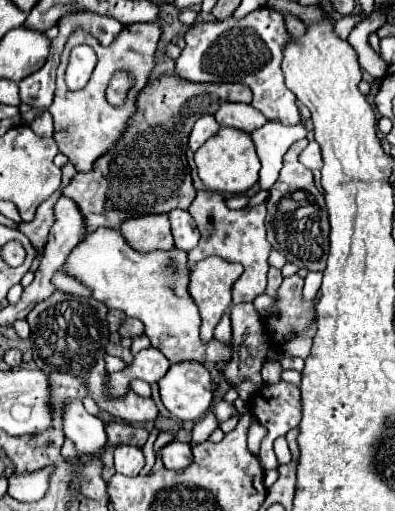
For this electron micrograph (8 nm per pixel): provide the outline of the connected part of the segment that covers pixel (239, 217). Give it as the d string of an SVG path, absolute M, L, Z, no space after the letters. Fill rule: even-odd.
M199 191L193 205L189 207L189 213L193 215L201 231L199 245L189 253L189 261L197 263L209 255L219 255L225 261L241 263L245 271L233 285L233 303L253 301L257 295L261 295L267 287L267 271L269 271L267 257L271 251L271 245L265 239L265 213L267 213L265 205L231 211L225 207L225 199L219 193Z

